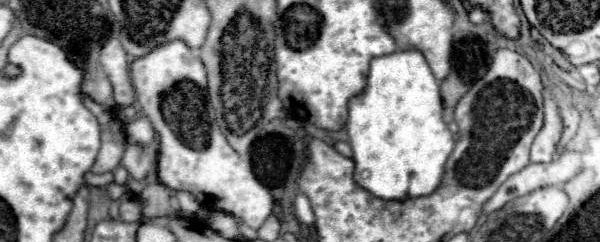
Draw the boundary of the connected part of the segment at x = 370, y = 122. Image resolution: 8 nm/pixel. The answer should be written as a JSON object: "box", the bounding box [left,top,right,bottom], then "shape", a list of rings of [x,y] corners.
{"box":[348,51,454,201],"shape":[[[396,51],[372,59],[368,73],[368,87],[364,93],[350,99],[348,137],[352,147],[352,159],[356,163],[354,181],[374,197],[386,201],[404,201],[436,191],[444,177],[444,165],[454,149],[454,135],[442,121],[440,83],[432,75],[424,55],[420,51]]]}

